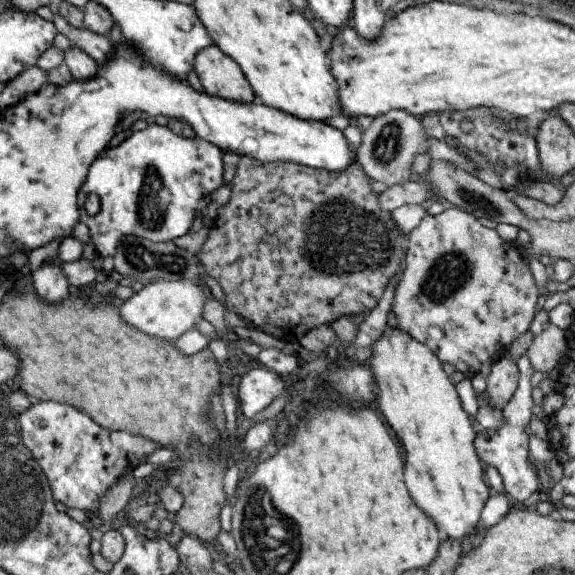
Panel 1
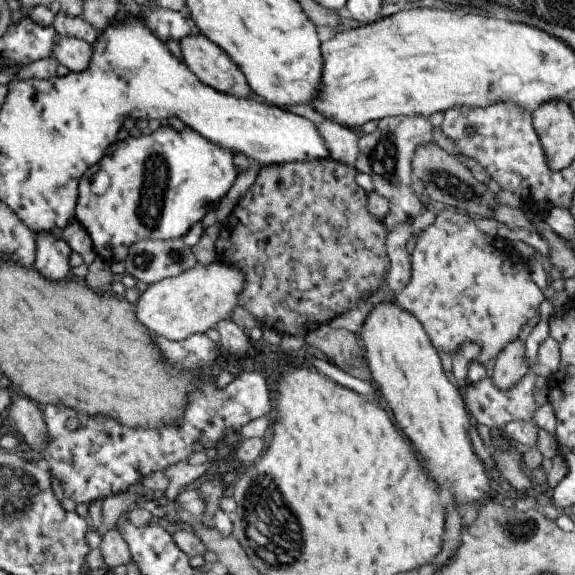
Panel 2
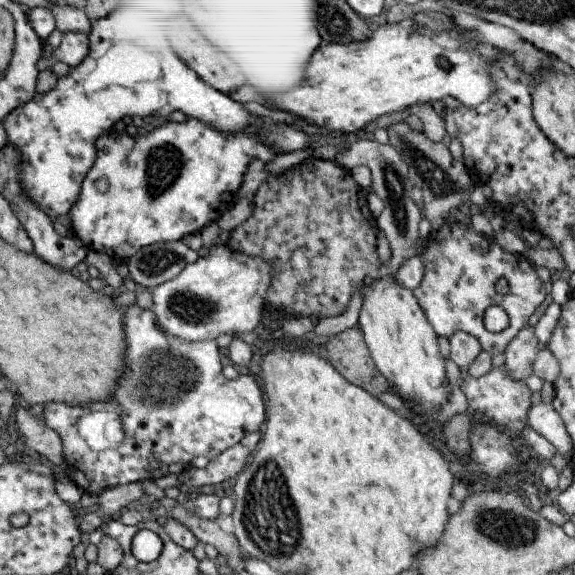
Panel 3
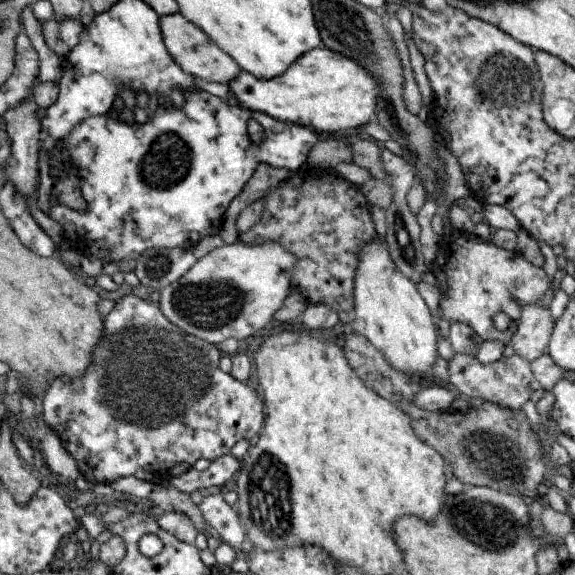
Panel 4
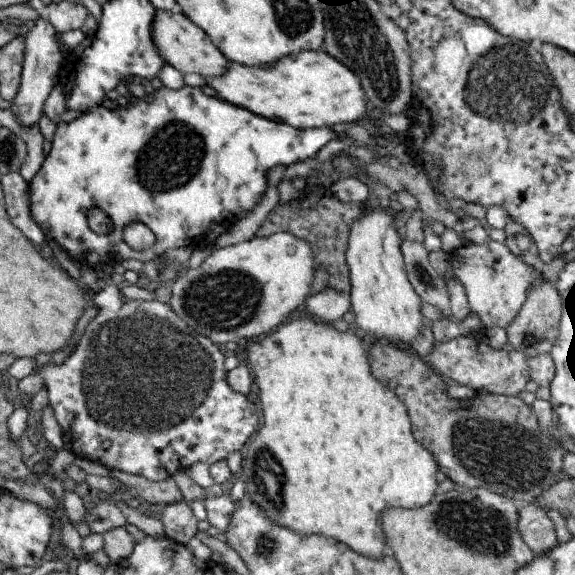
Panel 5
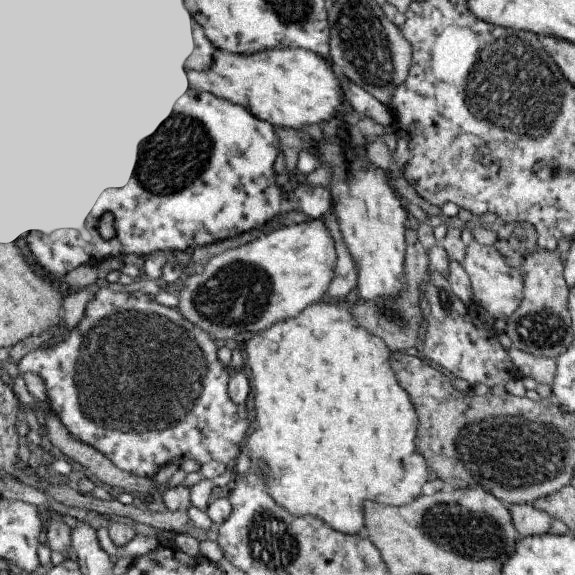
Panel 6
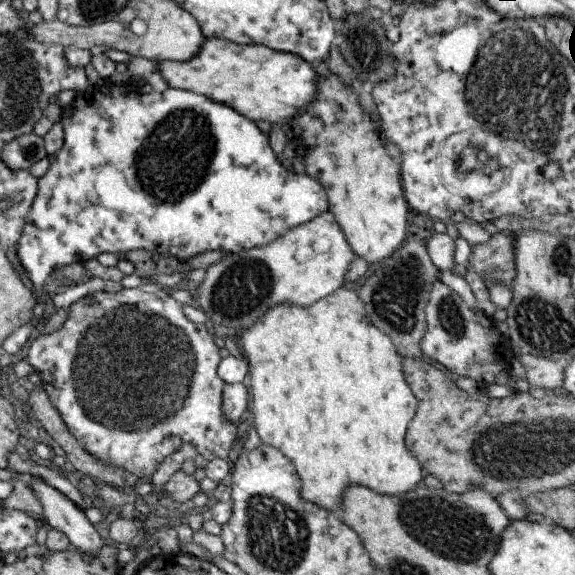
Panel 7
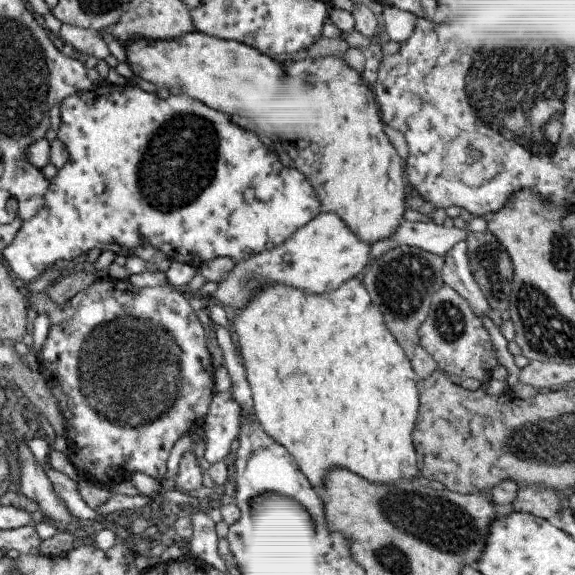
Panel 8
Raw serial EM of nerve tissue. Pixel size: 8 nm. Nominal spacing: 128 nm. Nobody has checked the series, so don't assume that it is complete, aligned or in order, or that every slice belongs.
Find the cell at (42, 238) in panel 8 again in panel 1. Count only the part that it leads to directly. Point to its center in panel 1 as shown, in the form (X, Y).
(150, 187)

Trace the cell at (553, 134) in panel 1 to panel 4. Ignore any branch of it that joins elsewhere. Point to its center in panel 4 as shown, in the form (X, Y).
(567, 97)

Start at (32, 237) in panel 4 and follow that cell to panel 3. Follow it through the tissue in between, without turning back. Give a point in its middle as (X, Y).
(0, 214)

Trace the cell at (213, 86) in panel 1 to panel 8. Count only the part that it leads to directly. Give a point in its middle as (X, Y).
(158, 16)

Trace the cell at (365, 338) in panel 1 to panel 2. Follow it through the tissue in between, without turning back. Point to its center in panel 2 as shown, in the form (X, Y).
(400, 274)

